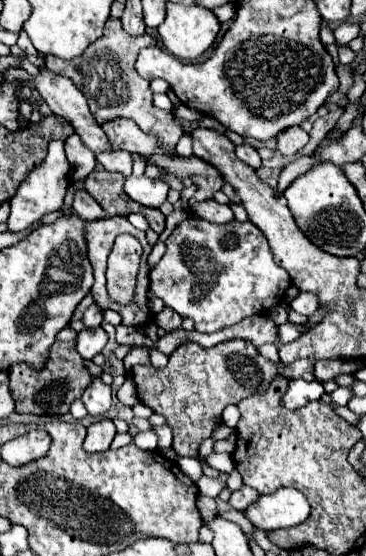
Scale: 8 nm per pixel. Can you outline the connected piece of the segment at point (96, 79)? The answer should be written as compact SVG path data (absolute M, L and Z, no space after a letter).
M108 19L104 27L104 35L96 39L80 57L64 61L54 55L46 55L46 67L54 73L60 73L74 81L74 85L84 93L88 99L90 113L98 121L98 125L106 121L114 121L118 117L132 119L144 133L154 133L156 137L162 137L162 145L176 145L182 137L182 127L178 119L172 115L172 111L162 111L152 105L152 91L148 87L148 81L142 79L136 69L136 57L138 51L144 47L156 45L156 37L152 35L140 35L132 37L128 35L118 19Z

